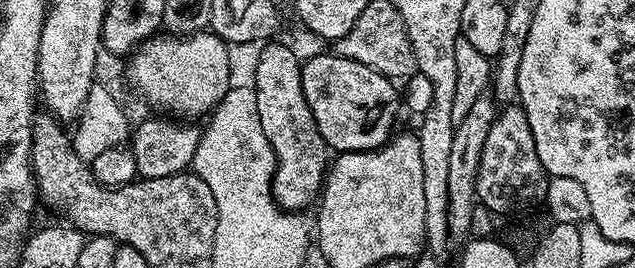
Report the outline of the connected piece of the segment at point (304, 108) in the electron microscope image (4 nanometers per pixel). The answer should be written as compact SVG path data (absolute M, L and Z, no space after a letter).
M269 41L260 48L257 55L257 64L253 67L253 80L251 86L255 91L255 102L259 104L259 125L263 125L263 133L267 141L271 141L271 149L277 158L277 168L273 174L273 202L282 211L290 213L301 213L306 209L309 202L320 196L321 188L327 174L327 146L319 133L315 117L312 116L310 105L303 95L303 84L301 78L302 60L285 43Z

